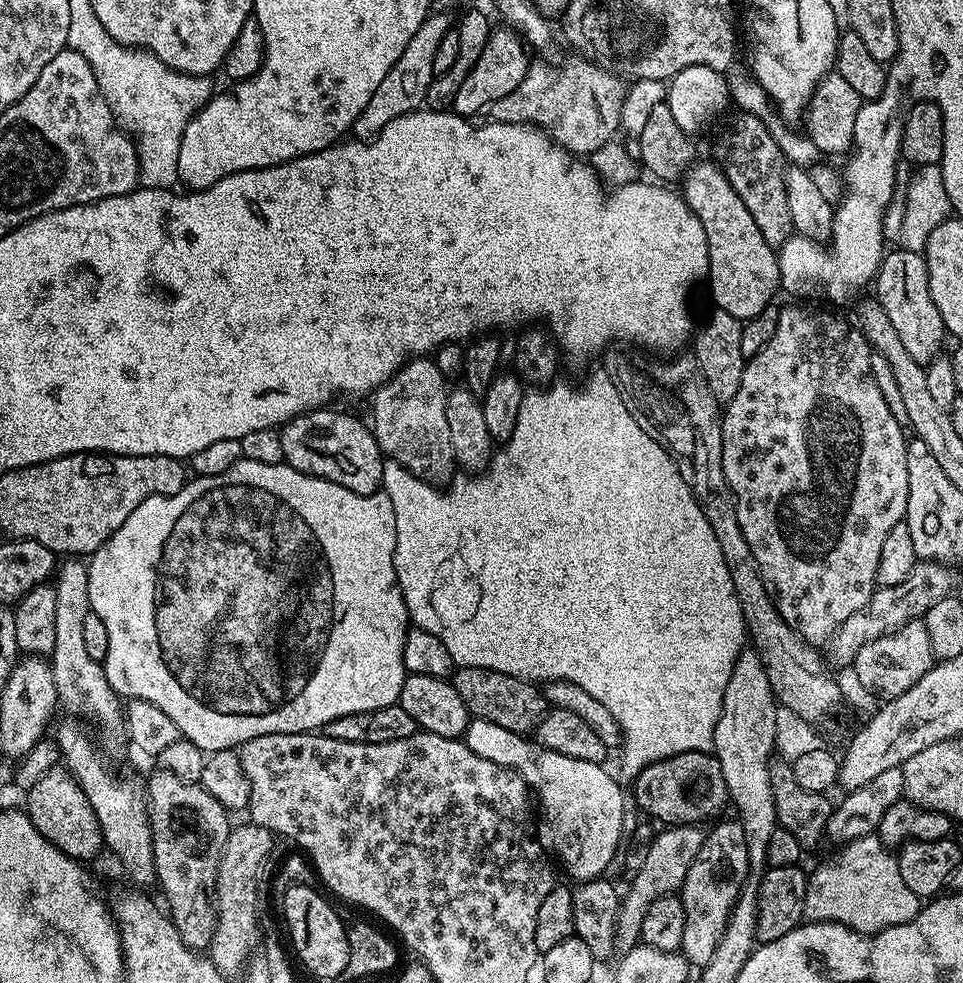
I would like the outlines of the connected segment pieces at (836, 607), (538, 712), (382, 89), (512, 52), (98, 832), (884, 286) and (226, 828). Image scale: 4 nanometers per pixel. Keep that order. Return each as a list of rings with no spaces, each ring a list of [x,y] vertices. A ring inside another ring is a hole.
[[[781,307],[774,338],[770,338],[770,342],[766,342],[758,355],[745,363],[738,394],[727,401],[720,421],[722,470],[726,474],[732,497],[736,499],[738,526],[742,526],[742,534],[756,559],[756,569],[778,614],[807,644],[813,646],[827,645],[838,626],[842,626],[850,614],[858,614],[872,601],[872,594],[878,587],[876,575],[878,562],[882,558],[882,542],[886,542],[886,534],[890,534],[890,530],[894,530],[894,526],[902,523],[908,515],[908,440],[904,436],[905,429],[894,418],[894,414],[890,414],[890,406],[886,406],[886,398],[882,398],[878,382],[874,382],[874,374],[870,370],[870,358],[873,355],[874,349],[868,345],[868,339],[859,327],[852,325],[851,328],[842,317],[831,316],[828,312],[811,312],[808,308]]]
[[[457,667],[450,677],[450,683],[458,690],[458,698],[466,702],[469,713],[475,719],[494,722],[494,726],[503,726],[511,732],[535,733],[540,719],[550,707],[545,693],[533,681],[514,678],[494,670]]]
[[[436,10],[424,19],[422,26],[418,26],[414,38],[410,38],[406,50],[402,50],[402,58],[398,58],[398,62],[390,66],[390,74],[382,78],[378,90],[374,90],[374,98],[370,98],[364,113],[352,124],[350,132],[355,139],[371,140],[386,125],[394,122],[394,118],[417,111],[424,104],[426,90],[434,76],[434,54],[438,54],[442,38],[454,28],[454,20],[448,16],[451,15],[447,11]]]
[[[507,26],[493,27],[490,38],[486,42],[486,50],[482,50],[482,58],[474,62],[474,70],[466,74],[466,82],[458,86],[458,94],[454,98],[451,111],[465,118],[475,117],[475,112],[491,109],[494,102],[506,98],[514,90],[518,90],[518,82],[526,78],[530,67],[529,49],[519,32]]]
[[[60,766],[52,768],[33,788],[27,789],[26,796],[26,811],[36,831],[43,834],[59,852],[65,852],[81,862],[89,862],[99,852],[105,851],[104,835],[94,814],[94,806],[90,806],[86,794],[71,772]]]
[[[897,247],[896,252],[889,251],[880,261],[880,268],[874,277],[874,298],[886,310],[886,318],[890,318],[898,339],[914,362],[927,366],[936,356],[941,355],[940,348],[946,341],[942,314],[938,306],[934,306],[934,298],[930,294],[928,281],[928,264],[919,252],[907,252]]]
[[[156,770],[156,773],[146,780],[146,799],[148,818],[152,821],[156,884],[164,891],[163,903],[166,911],[178,930],[178,938],[182,938],[188,948],[207,950],[212,944],[216,929],[216,879],[220,855],[230,831],[229,809],[223,808],[218,798],[211,796],[199,783],[184,781],[174,773],[163,770]]]

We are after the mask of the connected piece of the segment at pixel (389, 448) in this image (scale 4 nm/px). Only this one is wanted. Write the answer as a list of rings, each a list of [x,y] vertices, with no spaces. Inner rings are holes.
[[[412,358],[405,362],[382,387],[377,388],[371,397],[373,408],[370,429],[380,444],[383,455],[403,466],[405,472],[411,472],[420,480],[429,482],[441,482],[440,480],[444,479],[447,481],[453,475],[452,468],[454,469],[450,425],[446,422],[446,398],[449,391],[444,388],[444,384],[446,377],[438,370],[435,359]]]

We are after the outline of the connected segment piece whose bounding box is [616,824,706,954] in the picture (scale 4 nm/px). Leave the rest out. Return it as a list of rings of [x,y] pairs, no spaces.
[[[677,824],[660,831],[652,837],[652,845],[646,854],[646,862],[642,862],[642,870],[634,873],[628,893],[626,891],[623,893],[616,923],[617,953],[626,953],[641,943],[642,918],[646,918],[646,910],[650,910],[654,901],[663,896],[679,893],[694,858],[698,858],[702,850],[702,842],[706,835],[705,829],[696,824]]]

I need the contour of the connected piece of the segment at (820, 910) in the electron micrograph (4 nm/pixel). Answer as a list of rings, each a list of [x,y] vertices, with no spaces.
[[[879,835],[863,836],[852,840],[839,849],[833,864],[824,864],[813,872],[807,873],[808,885],[804,899],[804,914],[809,921],[819,922],[830,920],[834,924],[841,924],[853,928],[855,932],[881,932],[884,928],[898,926],[910,922],[910,918],[918,915],[922,907],[921,897],[906,882],[902,882],[902,874],[898,870],[896,856],[891,852],[889,845],[884,844]]]

